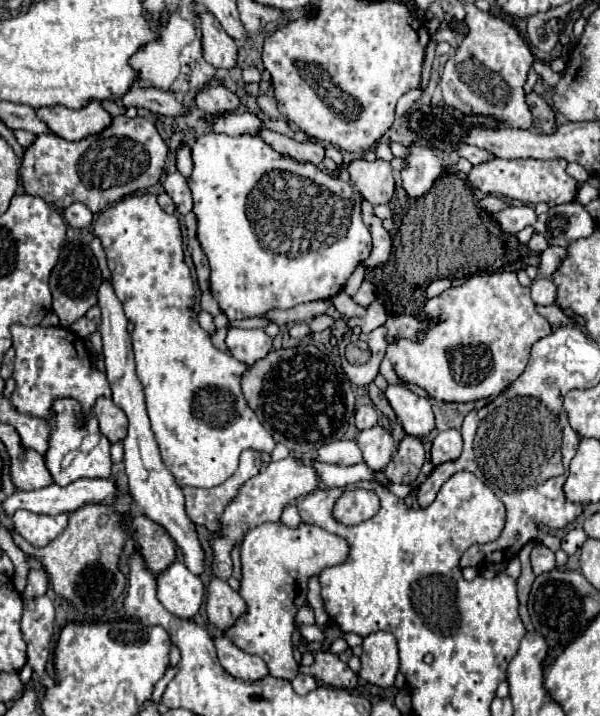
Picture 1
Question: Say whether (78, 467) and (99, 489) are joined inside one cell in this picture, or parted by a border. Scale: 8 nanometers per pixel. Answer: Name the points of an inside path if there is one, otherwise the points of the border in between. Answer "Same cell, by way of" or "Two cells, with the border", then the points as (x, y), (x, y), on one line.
Two cells, with the border (53, 483), (58, 484), (58, 486), (68, 486), (68, 484), (71, 484), (72, 482), (75, 482), (76, 480), (82, 478), (104, 479), (111, 477)

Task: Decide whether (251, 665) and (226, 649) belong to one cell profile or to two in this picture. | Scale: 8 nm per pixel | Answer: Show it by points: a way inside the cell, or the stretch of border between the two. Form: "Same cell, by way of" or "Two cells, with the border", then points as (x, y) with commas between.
Same cell, by way of (239, 657)

